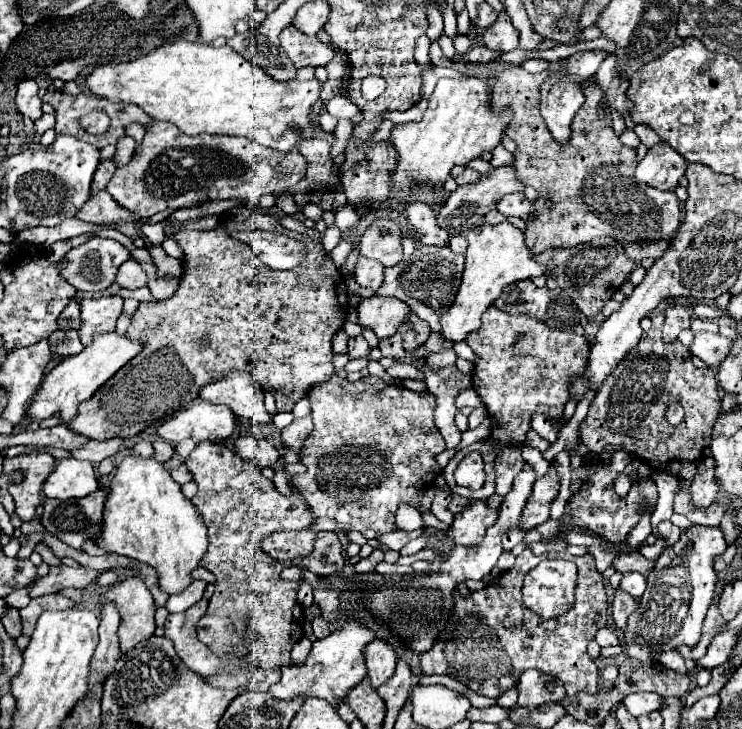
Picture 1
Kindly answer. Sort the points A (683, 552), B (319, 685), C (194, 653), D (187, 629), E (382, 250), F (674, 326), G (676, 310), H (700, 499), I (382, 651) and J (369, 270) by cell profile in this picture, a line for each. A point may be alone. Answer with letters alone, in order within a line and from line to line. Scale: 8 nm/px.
A
B
C D
E
F G
H
I
J

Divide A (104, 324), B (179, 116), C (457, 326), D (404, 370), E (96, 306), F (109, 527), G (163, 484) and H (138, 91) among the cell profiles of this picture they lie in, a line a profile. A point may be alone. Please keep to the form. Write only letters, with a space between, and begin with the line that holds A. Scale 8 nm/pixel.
A E
B H
C
D
F G

